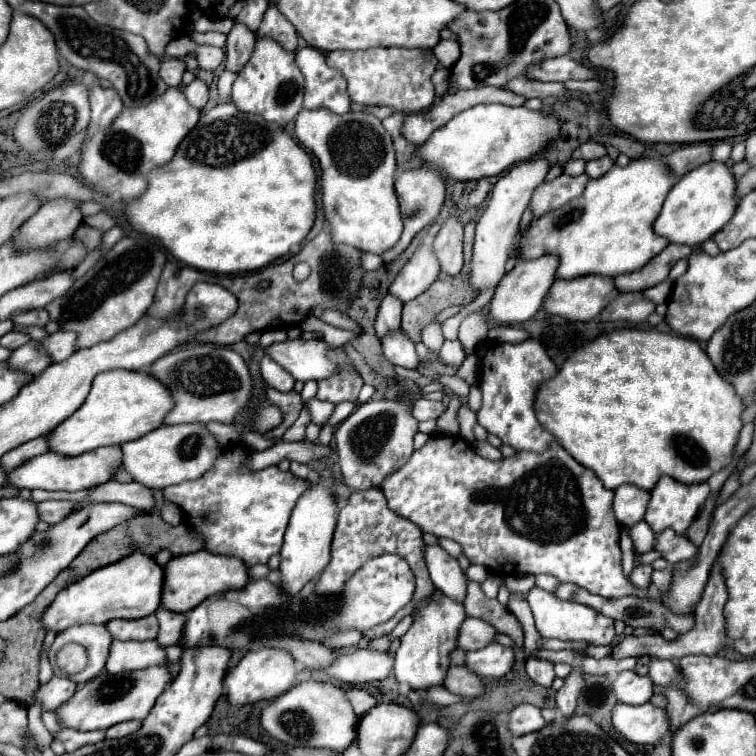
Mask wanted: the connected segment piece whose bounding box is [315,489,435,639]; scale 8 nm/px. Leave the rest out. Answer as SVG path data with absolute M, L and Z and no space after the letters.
M381 489L367 491L367 493L353 493L349 497L347 505L339 509L337 527L335 527L335 535L333 535L333 543L331 543L331 561L323 569L323 573L319 577L319 583L315 587L315 593L323 593L323 595L341 593L347 577L351 577L367 559L373 559L373 557L383 555L383 553L395 553L395 555L403 557L411 565L411 569L415 573L417 589L415 589L413 601L409 605L405 605L391 621L387 621L383 625L377 625L375 629L369 629L367 633L363 633L363 635L367 635L371 639L383 637L383 635L391 633L393 627L405 615L411 615L415 611L415 603L421 603L421 601L429 599L435 593L435 585L429 581L427 565L425 565L425 559L423 559L423 549L425 549L425 541L423 541L423 533L419 531L419 527L413 525L413 523L409 523L407 519L395 515L387 507L387 501L385 501Z

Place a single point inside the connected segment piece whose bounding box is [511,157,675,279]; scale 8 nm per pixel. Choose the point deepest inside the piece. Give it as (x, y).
(607, 231)

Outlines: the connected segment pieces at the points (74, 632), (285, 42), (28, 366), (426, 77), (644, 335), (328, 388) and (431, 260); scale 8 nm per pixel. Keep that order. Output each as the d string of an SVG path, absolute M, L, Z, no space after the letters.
M75 625L75 627L67 629L63 635L55 637L51 651L49 651L49 661L55 671L59 671L57 663L55 663L55 655L67 643L79 643L87 649L87 655L89 655L87 667L81 673L71 675L71 679L75 683L83 683L83 681L91 681L91 677L97 677L105 669L113 637L105 625Z
M271 5L261 21L261 27L257 29L257 35L267 35L273 37L275 41L279 41L287 51L295 51L297 49L297 31L295 27L287 21L287 17L283 17L283 13L279 13L279 9L275 5Z
M29 341L27 345L23 345L11 353L7 363L11 369L39 375L53 363L53 359L39 347L39 341Z
M365 49L365 51L331 51L327 53L327 63L343 73L349 83L349 95L355 103L363 105L389 105L395 111L419 111L433 103L435 87L431 75L438 61L424 49Z
M619 329L619 331L613 331L613 333L601 335L601 337L593 339L591 343L585 343L583 347L579 347L559 367L557 377L553 377L545 385L541 385L541 389L537 391L537 399L535 399L535 411L537 411L539 423L551 435L555 435L559 439L561 447L567 453L571 453L581 465L585 465L587 469L593 469L597 473L597 477L603 481L603 485L607 485L607 489L617 489L623 483L631 483L631 485L637 485L645 491L651 491L657 485L661 475L669 475L675 481L685 483L685 485L703 483L713 473L721 471L723 467L727 467L733 461L735 447L737 447L739 433L741 433L741 425L743 425L743 421L741 421L741 413L743 413L741 397L735 393L735 389L727 381L723 381L723 377L719 377L711 359L699 347L697 341L681 337L681 335L669 335L669 333L659 333L659 331L643 331L643 329Z
M329 347L327 357L337 365L335 375L317 381L317 399L331 401L333 405L339 405L343 401L357 403L359 391L363 387L363 379L353 367L351 359L347 357L343 347Z
M423 243L399 271L399 275L389 287L389 293L395 295L401 303L409 303L421 293L425 293L433 285L437 275L439 265L431 253L431 247Z

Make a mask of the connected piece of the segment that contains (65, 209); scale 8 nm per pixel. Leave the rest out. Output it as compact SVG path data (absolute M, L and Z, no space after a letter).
M49 199L41 209L21 225L17 245L21 247L47 247L59 239L67 239L83 223L79 201Z

